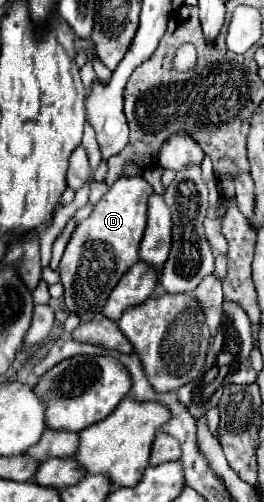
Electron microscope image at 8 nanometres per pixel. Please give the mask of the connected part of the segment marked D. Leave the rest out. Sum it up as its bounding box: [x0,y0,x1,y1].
[59,177,153,321]

